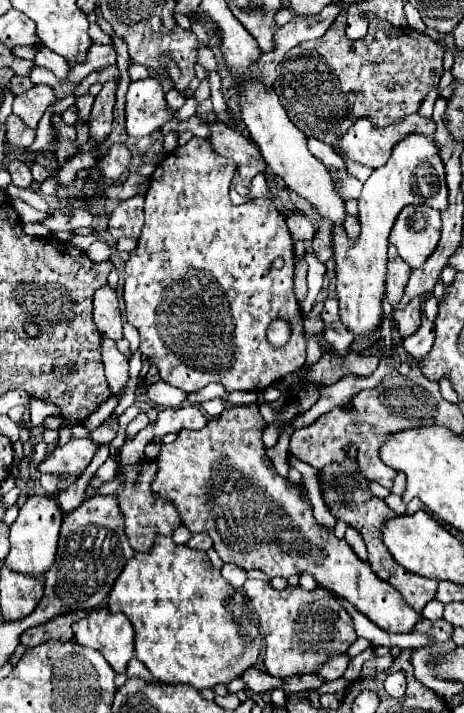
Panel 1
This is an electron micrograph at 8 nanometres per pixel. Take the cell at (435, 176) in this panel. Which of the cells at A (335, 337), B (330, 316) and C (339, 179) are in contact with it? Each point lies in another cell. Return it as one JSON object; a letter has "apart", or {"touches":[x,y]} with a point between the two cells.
{"A":{"touches":[348,327]},"B":{"touches":[338,306]},"C":{"touches":[361,192]}}

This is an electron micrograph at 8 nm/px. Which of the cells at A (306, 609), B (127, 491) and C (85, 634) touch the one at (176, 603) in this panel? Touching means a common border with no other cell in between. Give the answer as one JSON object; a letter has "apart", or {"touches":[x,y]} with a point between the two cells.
{"A":{"touches":[257,617]},"B":{"touches":[152,543]},"C":{"touches":[128,621]}}

